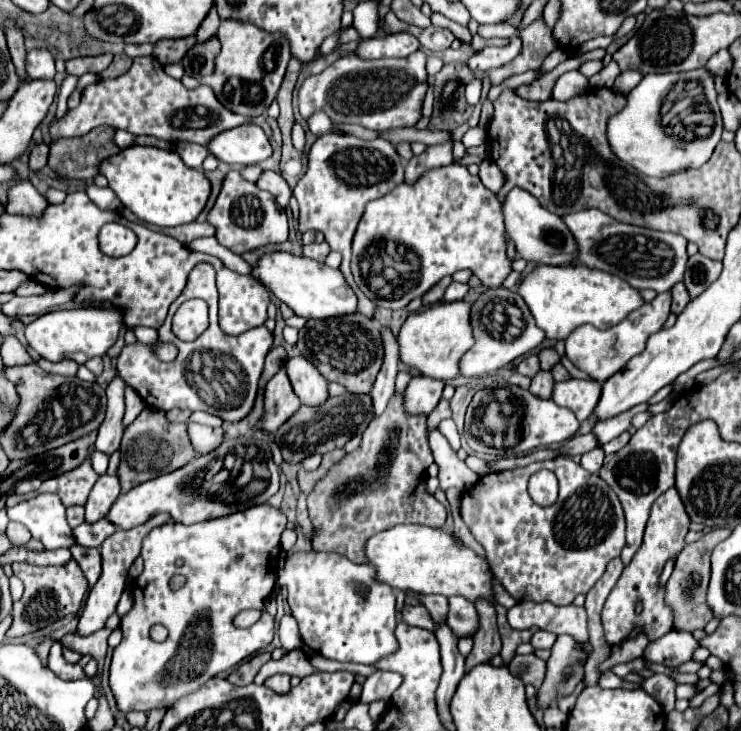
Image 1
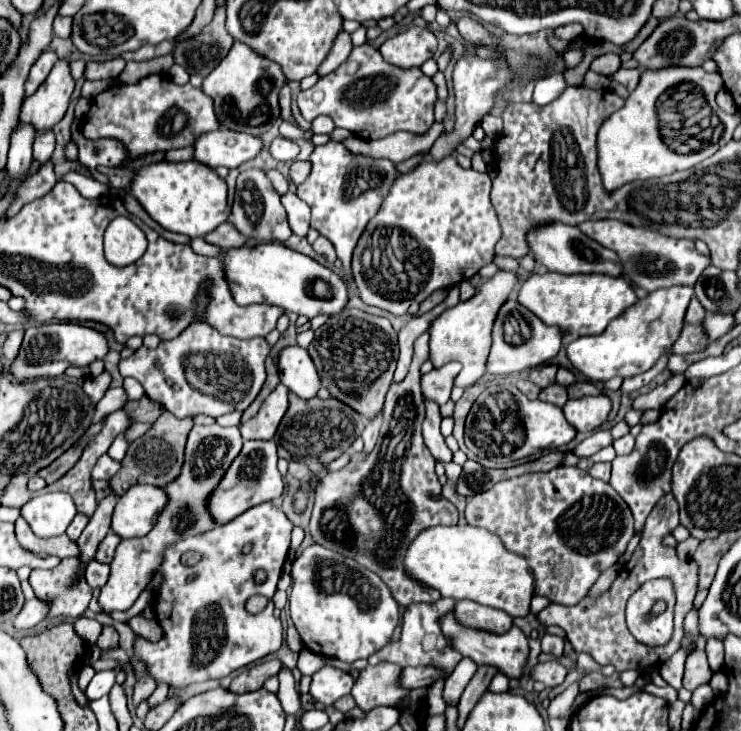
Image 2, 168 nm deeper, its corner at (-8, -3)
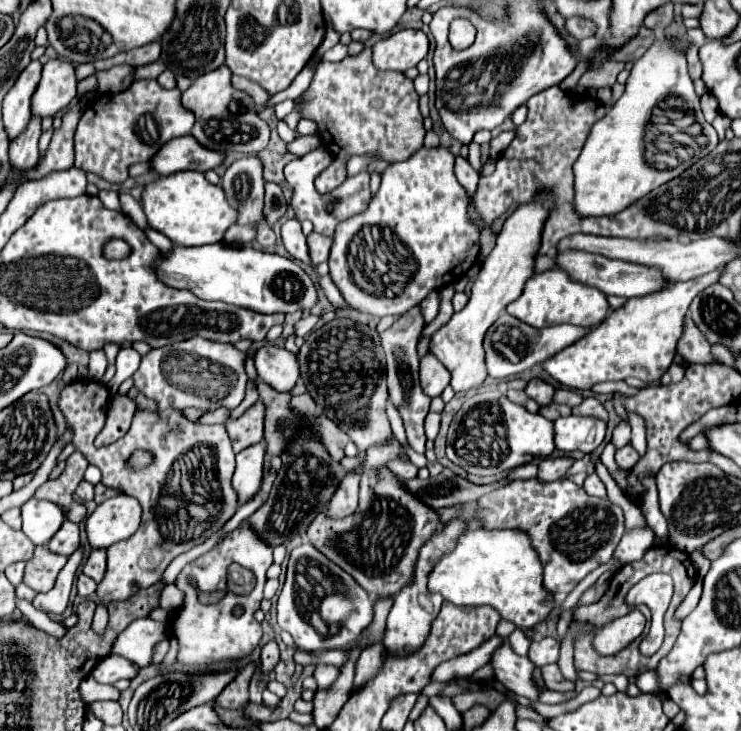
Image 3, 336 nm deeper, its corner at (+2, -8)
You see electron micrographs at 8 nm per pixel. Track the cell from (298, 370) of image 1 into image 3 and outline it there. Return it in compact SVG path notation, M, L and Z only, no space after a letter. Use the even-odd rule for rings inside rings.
M278 345L260 347L254 353L254 365L258 379L268 383L276 391L290 391L300 377L296 355Z

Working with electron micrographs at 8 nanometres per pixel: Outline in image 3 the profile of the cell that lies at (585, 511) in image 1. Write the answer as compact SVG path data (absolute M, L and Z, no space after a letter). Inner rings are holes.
M538 479L514 481L480 497L476 517L486 529L522 529L530 535L544 565L544 587L550 593L568 595L590 571L606 563L622 539L622 509L608 499L586 495L570 479L538 483Z

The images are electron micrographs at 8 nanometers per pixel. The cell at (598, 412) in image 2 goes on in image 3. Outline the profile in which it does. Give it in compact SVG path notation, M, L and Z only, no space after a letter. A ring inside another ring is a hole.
M560 417L554 421L554 443L558 451L592 453L606 435L606 423L590 417Z

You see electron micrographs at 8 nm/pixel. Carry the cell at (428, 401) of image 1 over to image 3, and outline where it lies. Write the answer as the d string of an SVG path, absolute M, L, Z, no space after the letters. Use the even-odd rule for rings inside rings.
M426 353L420 359L420 383L426 395L438 397L450 383L450 371L432 353Z

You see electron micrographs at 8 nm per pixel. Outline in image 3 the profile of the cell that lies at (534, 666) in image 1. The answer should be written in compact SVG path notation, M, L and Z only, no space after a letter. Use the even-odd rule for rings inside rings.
M546 665L542 667L542 677L548 689L554 691L570 691L572 689L572 681L566 681L558 669L558 665Z

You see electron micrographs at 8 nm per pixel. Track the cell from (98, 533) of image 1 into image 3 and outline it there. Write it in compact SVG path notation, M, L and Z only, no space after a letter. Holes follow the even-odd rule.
M92 549L82 573L88 575L90 579L94 579L96 583L100 583L104 579L104 573L106 573L106 551L104 549Z

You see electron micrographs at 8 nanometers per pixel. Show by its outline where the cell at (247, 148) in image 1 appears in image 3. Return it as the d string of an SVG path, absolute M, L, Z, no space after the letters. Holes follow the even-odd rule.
M192 135L170 139L170 143L158 149L158 155L150 159L150 171L158 175L172 175L184 169L208 171L224 161L222 153L202 147Z

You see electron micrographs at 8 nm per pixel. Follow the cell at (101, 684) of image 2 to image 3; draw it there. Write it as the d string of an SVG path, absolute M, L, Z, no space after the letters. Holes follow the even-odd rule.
M108 655L104 657L92 671L92 677L98 683L116 683L120 679L128 679L132 681L136 677L136 667L130 659L122 657L122 655Z

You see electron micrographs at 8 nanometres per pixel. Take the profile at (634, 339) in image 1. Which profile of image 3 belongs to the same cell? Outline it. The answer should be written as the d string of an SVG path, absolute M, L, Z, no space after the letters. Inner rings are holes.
M722 269L700 275L698 279L670 285L658 293L628 299L624 307L612 311L598 327L594 327L578 343L562 349L554 357L542 363L542 369L560 385L568 389L590 389L600 381L620 381L638 377L642 381L660 379L672 365L676 355L676 343L682 335L684 315L698 291L704 291L712 283L718 283Z

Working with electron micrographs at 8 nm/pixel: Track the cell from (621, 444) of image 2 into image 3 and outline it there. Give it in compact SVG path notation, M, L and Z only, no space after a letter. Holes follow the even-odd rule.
M626 445L626 447L622 447L622 449L616 451L616 461L624 469L634 467L634 463L638 463L638 459L640 459L640 455L636 453L636 449L632 445Z

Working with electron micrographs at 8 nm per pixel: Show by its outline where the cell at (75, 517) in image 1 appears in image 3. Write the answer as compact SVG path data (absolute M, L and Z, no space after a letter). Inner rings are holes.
M64 521L58 533L48 541L48 549L58 555L72 555L80 545L80 529L72 521Z

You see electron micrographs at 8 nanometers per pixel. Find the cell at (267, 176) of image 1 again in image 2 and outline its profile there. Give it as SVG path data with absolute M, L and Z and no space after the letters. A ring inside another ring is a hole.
M294 192L282 194L282 206L286 208L292 232L298 234L298 236L306 236L306 232L310 230L310 210L308 210L308 206Z

